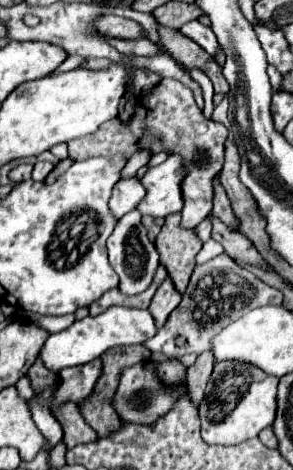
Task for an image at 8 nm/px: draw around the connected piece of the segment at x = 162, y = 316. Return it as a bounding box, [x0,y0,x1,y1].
[149,278,181,328]

